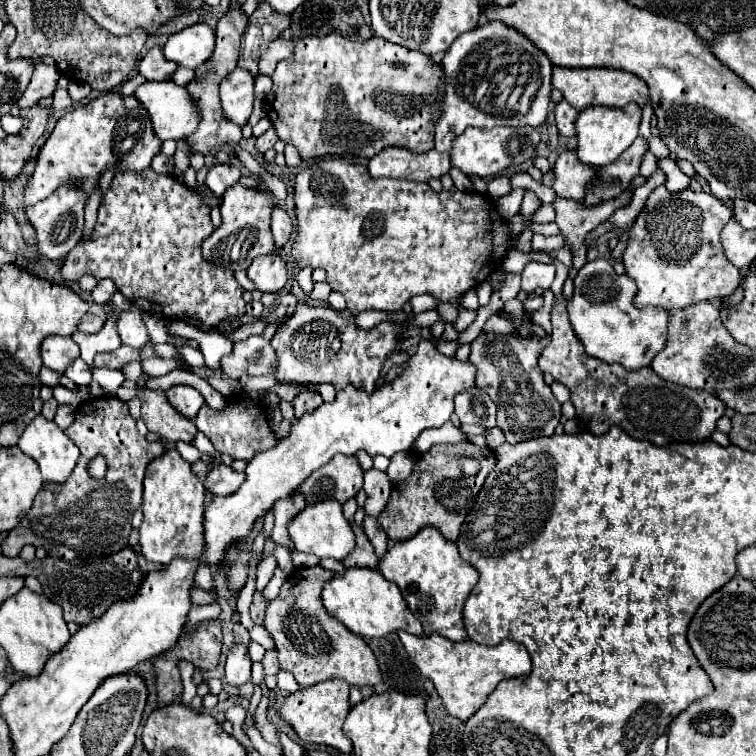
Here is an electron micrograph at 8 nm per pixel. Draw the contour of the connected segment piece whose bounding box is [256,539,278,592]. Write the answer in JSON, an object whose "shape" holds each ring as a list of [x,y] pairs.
{"shape":[[[268,539],[264,545],[264,559],[259,563],[256,572],[256,591],[262,592],[272,578],[272,571],[278,566],[274,559],[274,543]]]}

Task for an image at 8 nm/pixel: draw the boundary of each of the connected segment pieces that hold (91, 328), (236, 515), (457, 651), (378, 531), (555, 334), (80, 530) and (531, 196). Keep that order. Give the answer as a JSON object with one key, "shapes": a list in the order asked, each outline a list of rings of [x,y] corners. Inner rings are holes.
{"shapes":[[[[86,313],[78,323],[78,331],[82,331],[82,333],[98,333],[102,329],[102,325],[104,325],[104,321],[98,315]]],[[[420,341],[416,355],[408,359],[408,367],[404,371],[404,375],[400,375],[398,379],[394,379],[390,385],[382,385],[380,389],[376,389],[374,393],[366,393],[366,391],[356,391],[354,387],[346,387],[342,391],[336,393],[336,399],[332,403],[324,403],[322,407],[318,407],[316,411],[292,421],[290,433],[284,439],[278,439],[278,443],[264,451],[264,453],[256,453],[246,467],[246,479],[240,485],[240,489],[228,497],[216,497],[210,503],[206,503],[204,507],[204,563],[212,569],[220,569],[224,555],[230,547],[234,547],[236,543],[242,543],[248,539],[248,535],[252,533],[254,525],[264,519],[264,515],[274,507],[274,503],[278,499],[288,499],[292,497],[298,487],[322,465],[326,465],[336,453],[342,455],[356,455],[360,449],[364,449],[370,457],[374,455],[384,455],[384,457],[392,457],[400,451],[408,451],[412,447],[412,441],[424,431],[424,429],[432,429],[432,427],[442,427],[450,415],[454,413],[454,395],[460,391],[466,391],[468,387],[474,387],[474,373],[472,371],[472,363],[468,361],[458,361],[454,357],[444,357],[442,353],[438,353],[430,341]]],[[[398,631],[398,635],[412,663],[416,663],[420,673],[434,683],[446,711],[462,721],[468,721],[486,703],[486,697],[498,687],[500,681],[524,677],[532,671],[532,659],[526,647],[516,641],[502,641],[496,647],[488,647],[470,639],[454,643],[438,633],[428,637],[414,637],[406,631]]],[[[366,517],[364,519],[364,525],[362,525],[362,529],[364,529],[364,533],[366,533],[366,537],[370,539],[370,543],[374,545],[374,549],[376,549],[376,555],[382,559],[384,557],[384,553],[388,551],[388,535],[386,535],[386,531],[382,529],[382,525],[378,523],[378,519],[374,519],[374,517]]],[[[564,305],[552,307],[552,335],[548,347],[540,355],[540,369],[552,373],[556,381],[564,383],[572,391],[578,423],[596,435],[608,431],[610,425],[618,425],[628,435],[652,441],[654,445],[700,441],[710,437],[716,429],[716,421],[726,409],[716,395],[664,383],[664,379],[654,375],[650,367],[626,371],[620,365],[606,365],[598,359],[590,359],[568,323]]],[[[112,395],[82,403],[66,433],[80,447],[80,459],[68,481],[60,485],[44,483],[26,519],[8,531],[8,537],[2,541],[2,553],[6,557],[18,557],[24,545],[42,545],[48,555],[72,561],[76,557],[112,555],[128,545],[132,515],[142,503],[144,467],[164,453],[164,445],[160,441],[146,441],[138,433],[128,405]],[[96,455],[106,459],[108,469],[104,479],[94,479],[88,473],[88,463]]],[[[526,191],[526,195],[524,195],[524,199],[522,199],[522,205],[520,205],[520,215],[522,215],[522,219],[524,219],[524,223],[526,225],[532,225],[532,217],[534,217],[534,213],[538,211],[542,207],[542,203],[540,203],[540,199],[536,197],[536,193],[532,193],[532,191]]]]}

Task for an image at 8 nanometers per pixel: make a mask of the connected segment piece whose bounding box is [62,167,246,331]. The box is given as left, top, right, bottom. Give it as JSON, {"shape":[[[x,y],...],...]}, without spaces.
{"shape":[[[152,167],[144,171],[118,171],[110,181],[110,187],[98,209],[98,221],[88,239],[80,241],[62,265],[62,277],[66,281],[78,281],[82,275],[94,275],[100,279],[112,279],[116,291],[122,293],[130,303],[144,307],[142,311],[162,319],[190,321],[198,331],[210,331],[220,321],[240,319],[246,313],[242,299],[244,289],[236,283],[234,273],[220,269],[200,255],[200,243],[214,231],[210,221],[210,207],[194,193],[188,185],[174,179],[172,175],[156,173]]]}

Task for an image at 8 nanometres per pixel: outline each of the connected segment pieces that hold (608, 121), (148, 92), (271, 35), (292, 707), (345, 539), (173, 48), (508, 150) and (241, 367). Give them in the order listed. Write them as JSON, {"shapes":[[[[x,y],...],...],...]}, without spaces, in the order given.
{"shapes":[[[[630,103],[622,109],[610,107],[588,107],[580,111],[576,121],[576,137],[578,137],[578,159],[592,167],[602,167],[616,161],[638,137],[642,111],[636,103]]],[[[146,81],[142,83],[136,93],[134,93],[140,103],[144,103],[144,107],[150,113],[152,125],[156,127],[156,135],[166,141],[166,139],[184,139],[188,135],[192,135],[192,131],[196,131],[198,123],[200,123],[200,109],[194,103],[194,99],[190,97],[190,93],[186,91],[186,87],[178,87],[174,81]]],[[[260,3],[258,9],[250,15],[246,33],[242,37],[242,51],[238,59],[238,67],[258,75],[260,55],[268,49],[268,45],[282,35],[284,29],[290,27],[290,15],[280,15],[268,3]]],[[[330,679],[330,681],[316,683],[316,685],[308,687],[308,689],[298,689],[296,693],[292,693],[286,699],[286,703],[280,709],[280,715],[282,715],[284,721],[288,721],[294,727],[294,731],[298,733],[298,737],[304,743],[330,745],[330,747],[338,749],[340,753],[350,755],[352,753],[352,743],[342,733],[344,719],[346,719],[346,715],[350,711],[348,691],[350,691],[350,685],[344,679]]],[[[328,501],[328,503],[314,503],[314,505],[308,505],[292,523],[290,523],[290,535],[292,535],[292,541],[296,545],[296,551],[304,551],[304,553],[314,553],[318,557],[332,557],[332,559],[338,559],[342,561],[344,557],[348,557],[354,547],[356,547],[356,541],[354,541],[354,531],[352,531],[352,525],[350,521],[344,517],[342,513],[342,503],[336,503],[336,501]]],[[[196,23],[170,35],[162,51],[166,59],[172,59],[182,67],[196,69],[212,57],[214,43],[216,43],[214,29],[206,23]]],[[[472,127],[454,139],[450,159],[452,159],[452,167],[458,167],[466,175],[490,177],[490,175],[498,175],[498,173],[506,171],[510,165],[532,159],[538,143],[540,143],[540,133],[532,127],[522,127],[522,129],[514,129],[514,127],[496,127],[496,129]]],[[[260,335],[234,343],[232,353],[220,361],[222,373],[230,379],[240,379],[242,375],[272,375],[272,367],[276,367],[276,353]]]]}

